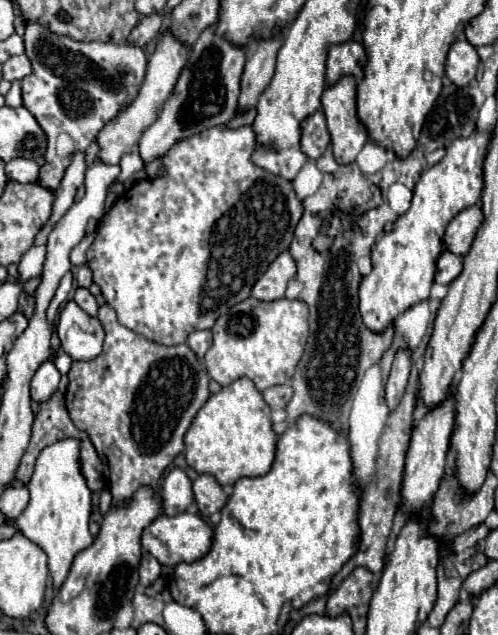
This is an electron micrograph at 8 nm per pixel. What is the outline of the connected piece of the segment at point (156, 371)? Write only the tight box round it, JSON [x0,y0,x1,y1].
[65,304,209,506]

